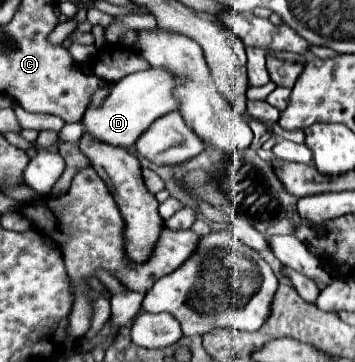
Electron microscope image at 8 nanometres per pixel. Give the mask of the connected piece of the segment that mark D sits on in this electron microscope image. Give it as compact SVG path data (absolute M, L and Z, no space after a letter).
M148 69L140 73L132 73L120 81L116 81L108 93L108 97L98 107L88 107L82 125L84 135L92 137L94 141L108 143L114 147L130 147L136 143L136 139L156 121L158 117L170 113L176 109L176 99L172 95L172 89L176 85L176 77L170 75L164 69Z

